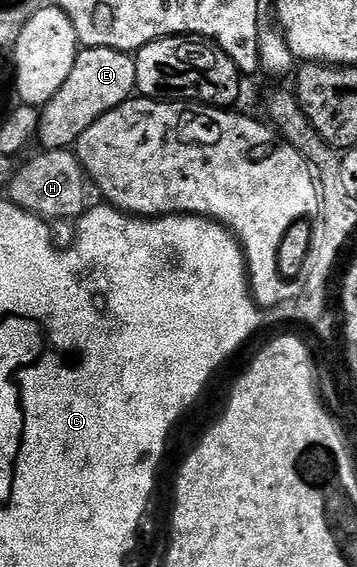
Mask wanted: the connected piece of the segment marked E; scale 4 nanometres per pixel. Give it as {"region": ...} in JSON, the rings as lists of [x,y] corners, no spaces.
{"region":[[[81,48],[71,70],[71,78],[67,78],[59,94],[55,94],[55,98],[51,98],[51,102],[44,105],[39,140],[49,150],[68,149],[76,145],[83,130],[87,130],[91,122],[115,110],[115,106],[130,99],[136,92],[135,59],[130,53],[110,48]]]}

